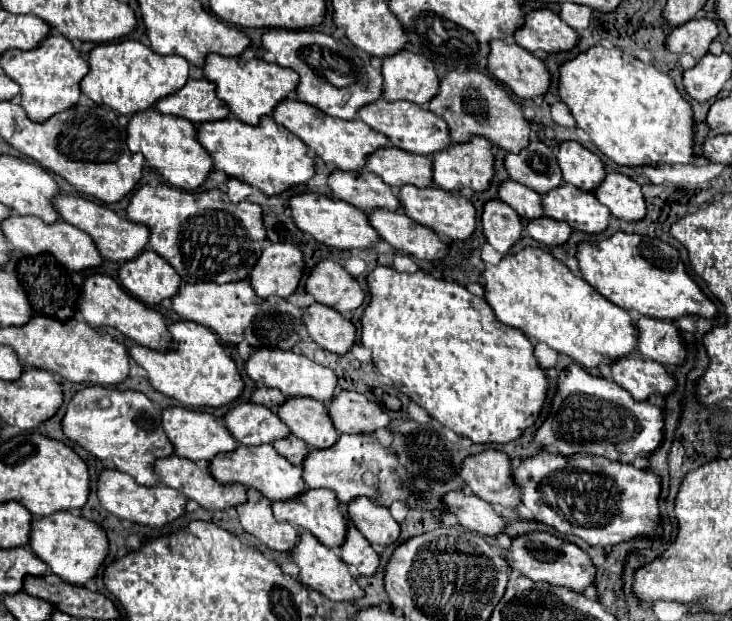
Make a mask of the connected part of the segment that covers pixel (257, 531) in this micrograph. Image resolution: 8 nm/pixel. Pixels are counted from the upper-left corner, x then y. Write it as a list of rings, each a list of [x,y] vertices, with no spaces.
[[[248,488],[248,502],[242,506],[236,506],[236,510],[238,510],[242,528],[248,534],[256,536],[262,544],[278,552],[294,550],[300,536],[300,528],[292,524],[278,524],[272,516],[272,502],[260,496],[260,492],[256,492],[254,488]]]

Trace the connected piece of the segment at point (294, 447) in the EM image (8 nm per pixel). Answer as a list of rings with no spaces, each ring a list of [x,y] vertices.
[[[288,436],[288,440],[278,440],[274,444],[274,448],[284,458],[288,458],[292,464],[296,464],[296,466],[300,466],[304,462],[304,458],[308,456],[308,452],[310,452],[310,448],[300,438],[296,438],[296,436]]]

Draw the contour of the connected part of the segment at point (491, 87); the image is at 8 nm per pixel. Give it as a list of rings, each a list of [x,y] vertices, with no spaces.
[[[474,70],[450,72],[440,84],[440,92],[428,102],[426,108],[448,122],[454,144],[464,144],[472,136],[484,136],[512,154],[518,154],[530,144],[530,122],[526,120],[522,106],[516,104],[508,92],[486,74]]]

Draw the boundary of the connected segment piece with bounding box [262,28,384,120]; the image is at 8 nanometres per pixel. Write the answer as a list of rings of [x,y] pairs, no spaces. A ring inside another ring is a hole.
[[[272,28],[262,36],[262,42],[264,48],[276,56],[280,66],[292,68],[300,74],[300,88],[296,88],[298,100],[318,108],[332,118],[354,120],[362,106],[382,98],[382,74],[380,70],[372,68],[370,54],[362,52],[360,48],[350,48],[348,44],[336,42],[332,36],[316,30]]]

